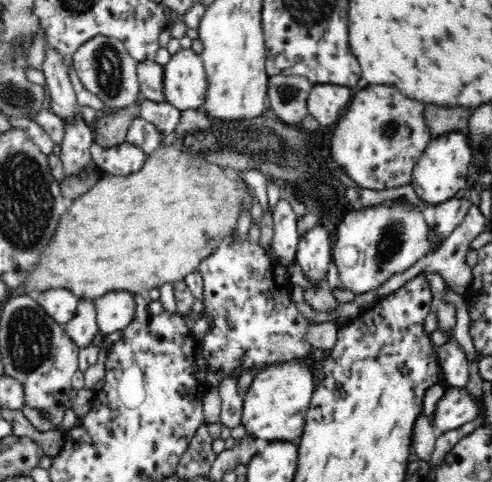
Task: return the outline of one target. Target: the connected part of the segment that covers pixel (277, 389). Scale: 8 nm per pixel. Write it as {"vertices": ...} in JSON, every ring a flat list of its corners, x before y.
{"vertices":[[294,359,279,365,266,367,258,371,254,376,251,385,243,397,242,416,240,424,244,426,246,435,253,436,254,439,274,441,294,442,296,438,301,438,305,427,306,412,308,412,310,401,315,389,314,376,304,362]]}

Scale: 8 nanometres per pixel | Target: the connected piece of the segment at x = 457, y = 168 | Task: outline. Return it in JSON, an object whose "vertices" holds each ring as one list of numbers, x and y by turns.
{"vertices":[[448,133,431,139,426,150,423,150,420,160,414,166,409,182,423,206,433,207,445,203,459,190,471,191,474,188,470,187,470,180,468,180,468,164,471,162,472,152,473,149,465,133]]}

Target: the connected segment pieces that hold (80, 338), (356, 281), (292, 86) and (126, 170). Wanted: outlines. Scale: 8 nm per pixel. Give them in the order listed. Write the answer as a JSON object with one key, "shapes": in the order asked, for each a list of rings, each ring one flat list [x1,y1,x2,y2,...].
{"shapes":[[[79,299,74,318,64,325,65,333,76,343,78,350,90,346,100,339,96,324,96,309,94,301]],[[404,196,382,201,378,204,362,206,362,208,347,208,338,218,336,226,336,243,332,249,332,264,338,269,338,276,342,280,343,288,356,294,366,294,380,288,390,277,407,271,418,264,418,260,425,258,430,252,429,224,425,221,422,206,410,203]],[[277,74,269,77,267,81,271,116,288,125,299,124,309,116,307,98,314,84,306,77]],[[98,143,90,144,93,162,102,170,103,175,127,177,138,172,146,162,147,154,130,143,120,143,102,148]]]}

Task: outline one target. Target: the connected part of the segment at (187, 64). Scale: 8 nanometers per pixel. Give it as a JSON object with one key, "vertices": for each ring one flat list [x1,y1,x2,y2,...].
{"vertices":[[191,48,180,49,163,66,163,71,162,89,164,89,165,101,181,112,200,109,200,106,204,104,204,96,206,96,206,73,201,56,193,52]]}

